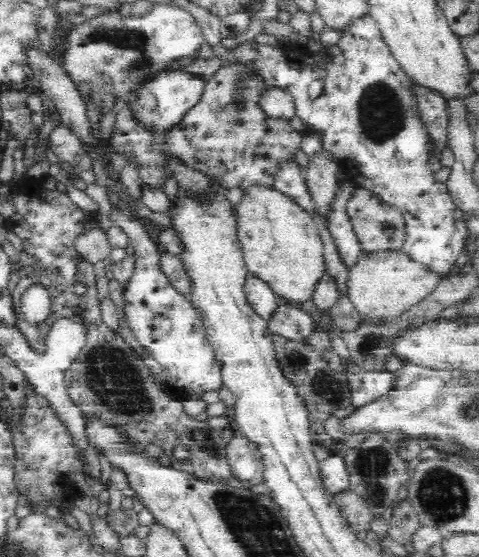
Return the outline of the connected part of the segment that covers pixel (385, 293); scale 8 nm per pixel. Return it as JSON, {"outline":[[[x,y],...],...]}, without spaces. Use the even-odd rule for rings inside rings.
{"outline":[[[402,249],[361,250],[355,263],[347,267],[345,293],[360,314],[386,321],[399,318],[412,305],[419,303],[427,293],[433,291],[441,278],[422,263],[413,261]]]}

